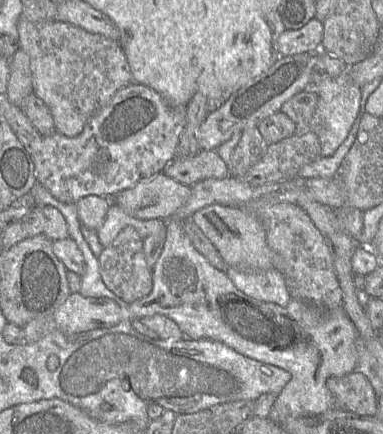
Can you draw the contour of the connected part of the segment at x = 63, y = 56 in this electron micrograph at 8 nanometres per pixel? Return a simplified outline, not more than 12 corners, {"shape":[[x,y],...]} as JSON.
{"shape":[[21,17],[33,93],[73,138],[133,83],[119,42]]}

